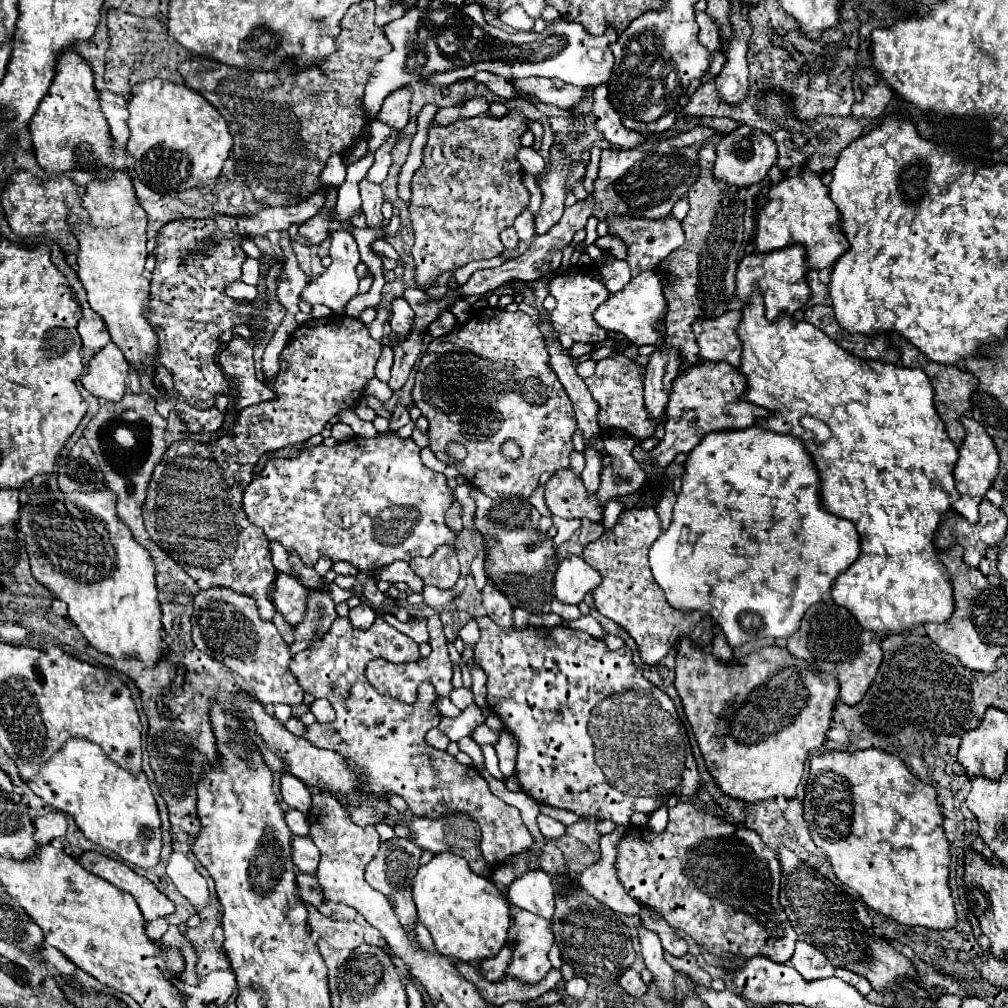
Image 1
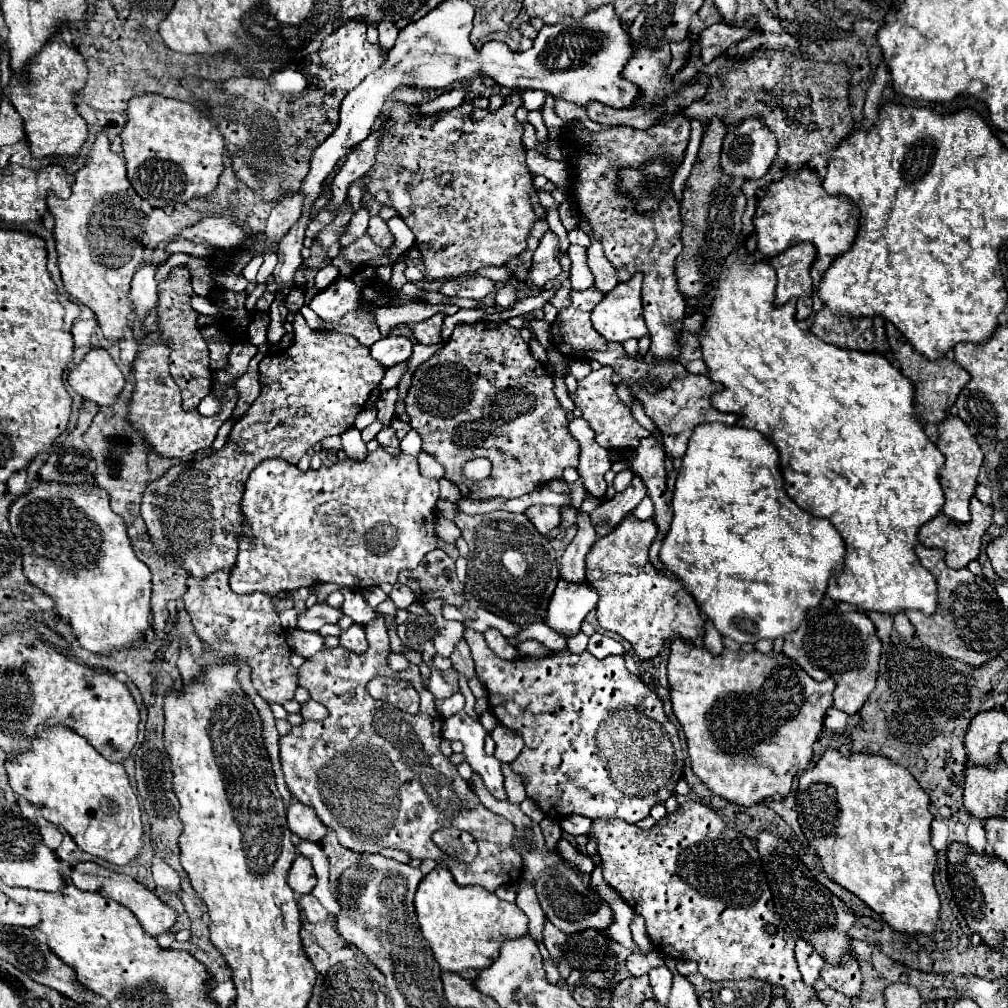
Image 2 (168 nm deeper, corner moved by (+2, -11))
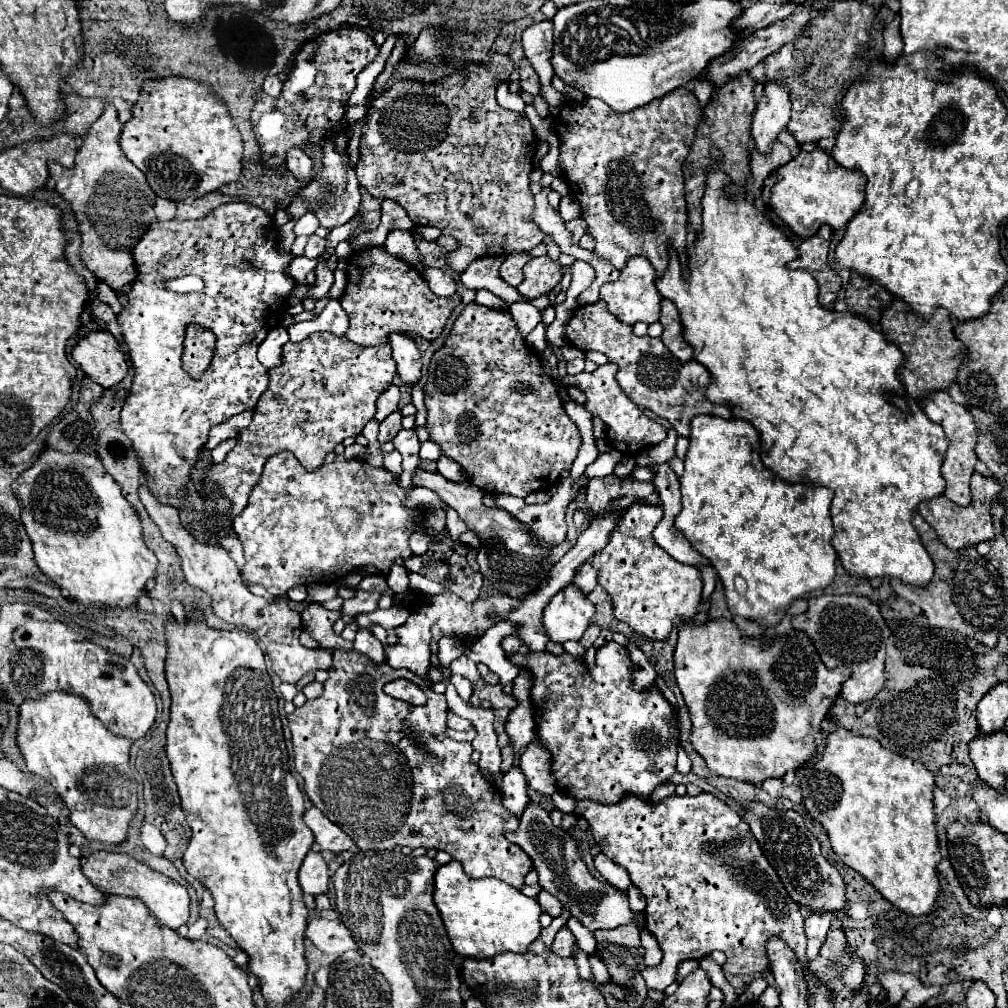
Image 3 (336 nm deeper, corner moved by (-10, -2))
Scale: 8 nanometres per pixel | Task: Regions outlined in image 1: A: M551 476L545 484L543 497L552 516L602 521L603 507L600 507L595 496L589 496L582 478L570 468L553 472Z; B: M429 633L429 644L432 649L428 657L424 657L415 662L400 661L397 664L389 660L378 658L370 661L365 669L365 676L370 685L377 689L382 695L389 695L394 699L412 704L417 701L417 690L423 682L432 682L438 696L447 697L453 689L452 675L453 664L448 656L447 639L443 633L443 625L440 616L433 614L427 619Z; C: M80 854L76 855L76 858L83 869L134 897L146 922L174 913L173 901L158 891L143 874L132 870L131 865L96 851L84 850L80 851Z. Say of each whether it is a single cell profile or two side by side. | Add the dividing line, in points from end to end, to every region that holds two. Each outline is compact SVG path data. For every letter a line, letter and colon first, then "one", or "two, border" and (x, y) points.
A: one
B: one
C: one

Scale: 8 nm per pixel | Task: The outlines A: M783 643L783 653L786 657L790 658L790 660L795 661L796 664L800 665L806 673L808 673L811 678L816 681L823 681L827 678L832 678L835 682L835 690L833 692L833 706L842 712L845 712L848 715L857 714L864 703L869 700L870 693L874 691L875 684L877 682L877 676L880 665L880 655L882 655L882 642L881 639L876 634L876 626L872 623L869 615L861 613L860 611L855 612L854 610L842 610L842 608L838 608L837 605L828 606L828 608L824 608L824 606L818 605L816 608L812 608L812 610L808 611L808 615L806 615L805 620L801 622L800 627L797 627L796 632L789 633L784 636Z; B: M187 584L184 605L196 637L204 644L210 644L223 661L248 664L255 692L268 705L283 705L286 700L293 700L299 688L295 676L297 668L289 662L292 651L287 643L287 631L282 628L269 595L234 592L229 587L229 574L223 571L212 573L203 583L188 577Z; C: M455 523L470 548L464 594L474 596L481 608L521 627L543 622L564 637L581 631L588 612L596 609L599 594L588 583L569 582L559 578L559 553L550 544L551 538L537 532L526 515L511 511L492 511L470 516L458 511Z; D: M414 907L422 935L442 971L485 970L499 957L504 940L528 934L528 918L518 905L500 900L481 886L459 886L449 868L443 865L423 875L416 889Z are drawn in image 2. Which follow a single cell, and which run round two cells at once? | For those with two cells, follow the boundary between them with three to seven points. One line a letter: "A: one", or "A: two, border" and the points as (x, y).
A: one
B: one
C: two, border (559, 578), (544, 611), (543, 621)
D: one

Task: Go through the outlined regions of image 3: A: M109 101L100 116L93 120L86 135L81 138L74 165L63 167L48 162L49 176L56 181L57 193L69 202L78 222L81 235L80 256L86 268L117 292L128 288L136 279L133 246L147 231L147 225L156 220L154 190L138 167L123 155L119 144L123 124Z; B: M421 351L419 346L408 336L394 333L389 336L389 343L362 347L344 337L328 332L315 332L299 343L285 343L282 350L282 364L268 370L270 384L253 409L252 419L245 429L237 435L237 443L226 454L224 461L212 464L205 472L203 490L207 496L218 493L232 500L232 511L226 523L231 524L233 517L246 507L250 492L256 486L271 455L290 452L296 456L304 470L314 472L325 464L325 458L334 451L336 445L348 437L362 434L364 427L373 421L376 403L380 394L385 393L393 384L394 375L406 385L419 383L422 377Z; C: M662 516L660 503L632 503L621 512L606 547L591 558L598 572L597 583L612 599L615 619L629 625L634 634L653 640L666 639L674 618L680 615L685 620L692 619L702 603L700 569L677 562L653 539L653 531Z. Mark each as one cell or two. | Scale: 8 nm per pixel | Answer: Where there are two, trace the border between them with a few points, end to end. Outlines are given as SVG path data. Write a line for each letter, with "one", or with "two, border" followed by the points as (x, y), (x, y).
A: one
B: two, border (389, 343), (392, 358), (397, 373)
C: one

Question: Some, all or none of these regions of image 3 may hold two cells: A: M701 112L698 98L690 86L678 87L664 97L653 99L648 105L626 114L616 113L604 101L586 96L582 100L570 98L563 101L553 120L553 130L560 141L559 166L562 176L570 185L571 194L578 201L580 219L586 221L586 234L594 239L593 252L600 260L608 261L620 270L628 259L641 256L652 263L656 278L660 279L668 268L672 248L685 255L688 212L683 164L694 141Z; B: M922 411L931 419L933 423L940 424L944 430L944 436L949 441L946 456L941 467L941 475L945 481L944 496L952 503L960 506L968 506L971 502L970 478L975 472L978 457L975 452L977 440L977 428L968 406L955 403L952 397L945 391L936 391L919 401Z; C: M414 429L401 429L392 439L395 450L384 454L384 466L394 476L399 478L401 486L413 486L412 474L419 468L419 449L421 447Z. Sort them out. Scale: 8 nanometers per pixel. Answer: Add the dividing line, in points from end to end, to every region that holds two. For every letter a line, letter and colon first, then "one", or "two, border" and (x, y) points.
A: one
B: one
C: two, border (395, 450), (401, 456), (402, 469), (399, 477)

